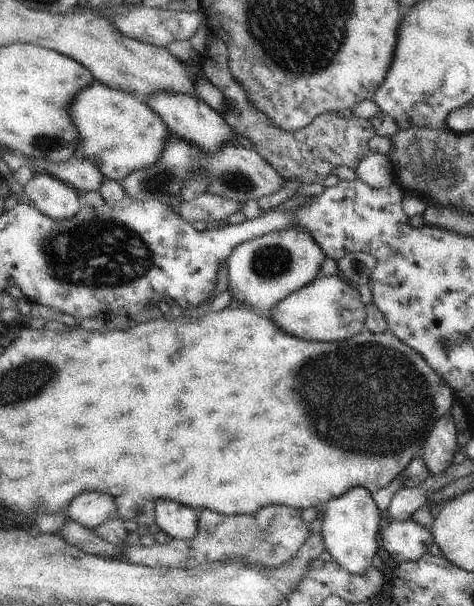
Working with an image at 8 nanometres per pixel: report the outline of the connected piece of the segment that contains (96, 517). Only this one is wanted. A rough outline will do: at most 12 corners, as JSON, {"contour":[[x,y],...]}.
{"contour":[[82,492],[66,516],[95,529],[117,518],[110,494]]}

